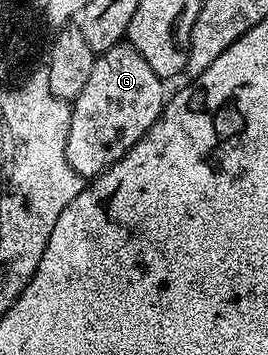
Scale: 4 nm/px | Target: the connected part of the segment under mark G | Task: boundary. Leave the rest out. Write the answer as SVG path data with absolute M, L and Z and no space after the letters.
M120 45L102 52L96 58L85 89L81 89L79 96L70 104L71 120L65 153L69 157L69 165L73 165L76 173L90 181L121 157L125 157L125 153L129 153L129 149L133 149L133 145L137 145L137 141L141 141L141 137L145 137L147 130L159 119L165 102L163 87L164 80L157 73L153 73L153 69L149 69L149 61L145 61L145 57L137 53L137 49L130 45Z

